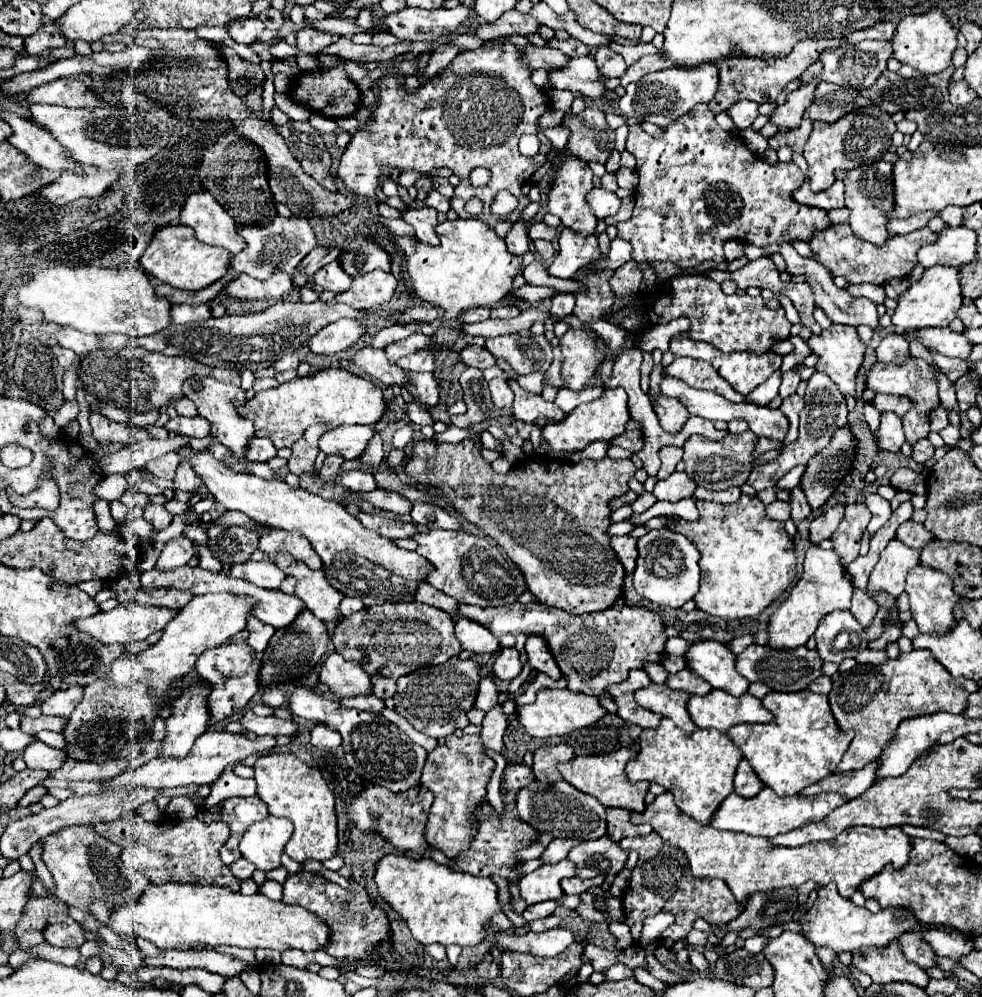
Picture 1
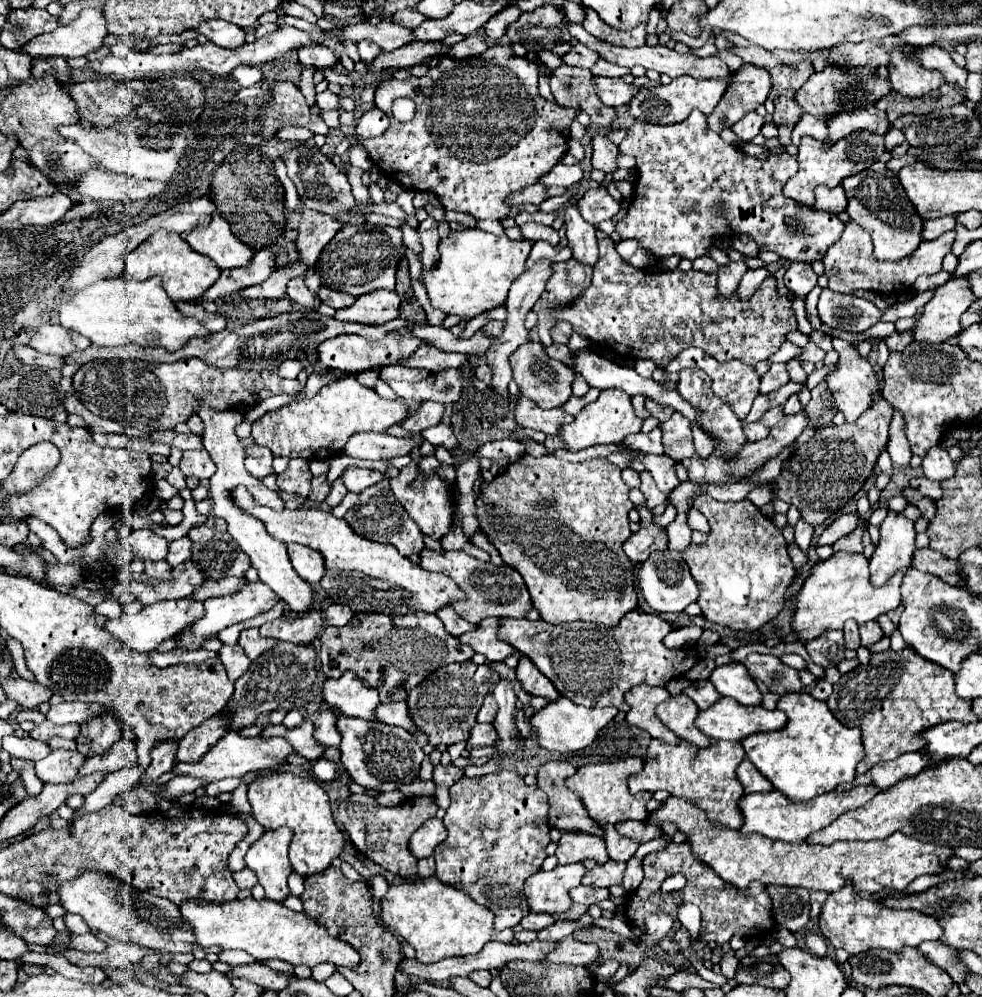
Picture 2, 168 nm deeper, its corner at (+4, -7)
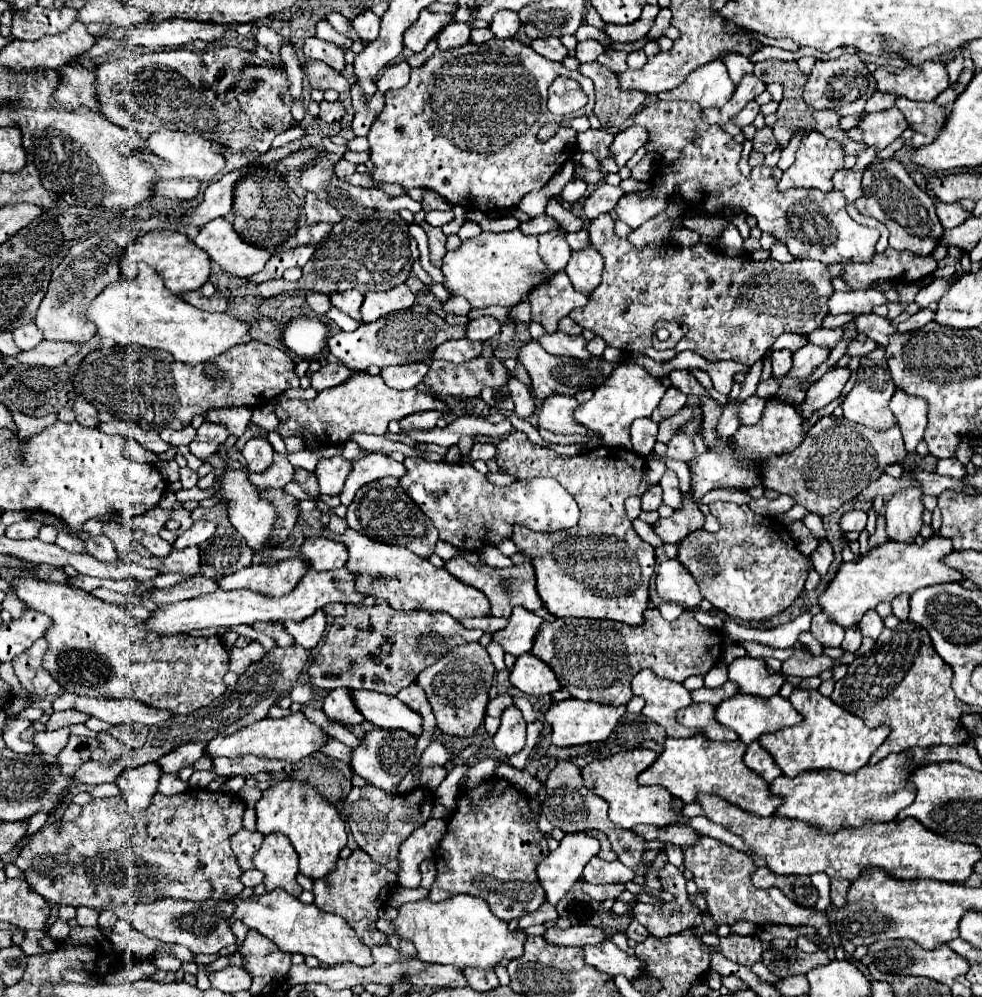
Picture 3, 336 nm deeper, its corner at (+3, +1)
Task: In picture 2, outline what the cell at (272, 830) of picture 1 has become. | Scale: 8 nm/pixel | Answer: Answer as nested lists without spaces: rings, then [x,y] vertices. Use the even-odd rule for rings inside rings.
[[[279,827],[265,831],[245,855],[245,863],[255,871],[259,883],[265,889],[265,897],[273,901],[283,901],[289,895],[287,877],[291,875],[291,863],[287,857],[287,847],[293,839],[293,831]]]

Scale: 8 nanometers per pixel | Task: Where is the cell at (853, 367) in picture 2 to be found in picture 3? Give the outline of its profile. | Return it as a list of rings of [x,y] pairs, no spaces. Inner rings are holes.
[[[878,347],[867,355],[865,362],[861,362],[858,368],[856,385],[846,395],[846,399],[842,403],[844,417],[850,419],[850,421],[854,421],[854,423],[860,423],[864,427],[870,427],[870,429],[878,429],[878,431],[890,429],[890,427],[894,427],[898,423],[894,419],[892,411],[888,409],[888,403],[890,403],[890,399],[892,399],[894,393],[896,393],[896,386],[891,378],[885,360],[885,349]]]

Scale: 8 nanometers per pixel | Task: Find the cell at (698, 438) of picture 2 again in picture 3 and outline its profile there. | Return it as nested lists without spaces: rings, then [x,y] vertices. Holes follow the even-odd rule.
[[[684,499],[682,509],[674,511],[670,517],[660,519],[654,525],[654,531],[666,541],[666,543],[680,543],[686,535],[690,535],[696,529],[702,529],[704,515],[698,509],[698,501]]]

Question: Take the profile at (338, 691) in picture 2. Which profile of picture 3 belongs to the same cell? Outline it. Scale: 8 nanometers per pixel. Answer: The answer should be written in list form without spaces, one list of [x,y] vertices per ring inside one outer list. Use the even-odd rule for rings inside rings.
[[[356,689],[352,691],[352,697],[354,697],[354,703],[356,707],[364,713],[366,721],[370,721],[372,725],[380,727],[380,729],[402,729],[414,737],[420,737],[422,735],[422,717],[412,711],[410,707],[406,707],[400,699],[392,697],[392,695],[382,695],[382,693],[374,693],[374,691],[366,691],[366,689]]]

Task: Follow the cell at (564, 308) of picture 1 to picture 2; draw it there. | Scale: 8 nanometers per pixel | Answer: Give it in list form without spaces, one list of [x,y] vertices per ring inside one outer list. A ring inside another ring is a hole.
[[[557,321],[553,325],[553,329],[551,329],[551,337],[553,337],[555,343],[567,343],[569,337],[571,337],[571,333],[573,333],[573,329],[565,321]]]

